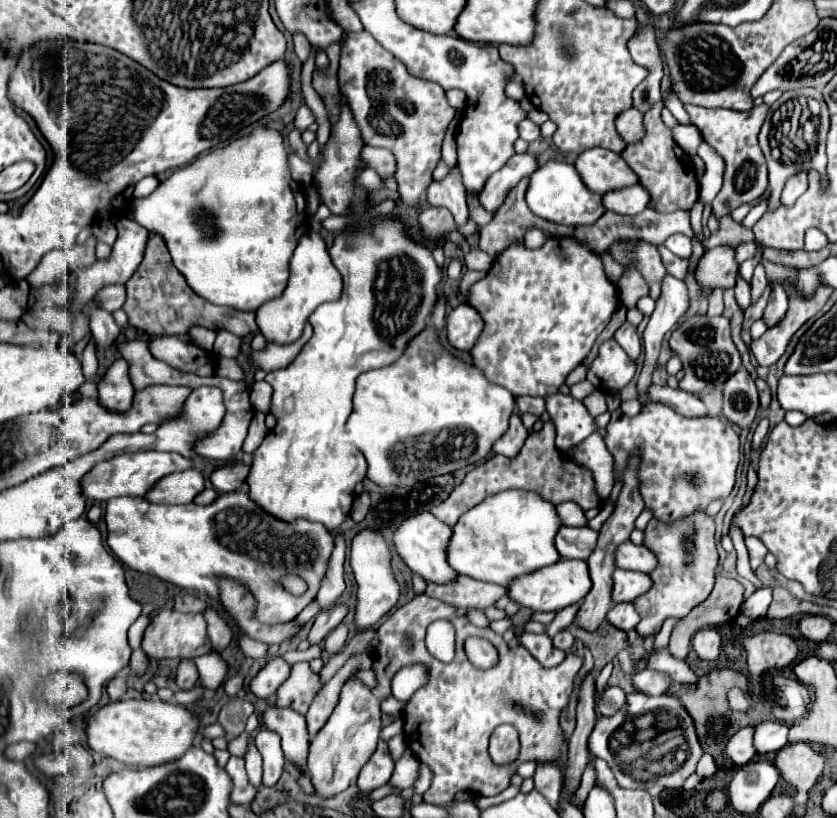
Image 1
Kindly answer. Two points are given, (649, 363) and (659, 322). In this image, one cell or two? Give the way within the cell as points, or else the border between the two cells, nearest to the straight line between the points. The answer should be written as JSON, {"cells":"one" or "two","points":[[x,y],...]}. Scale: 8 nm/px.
{"cells":"one","points":[[649,350]]}

